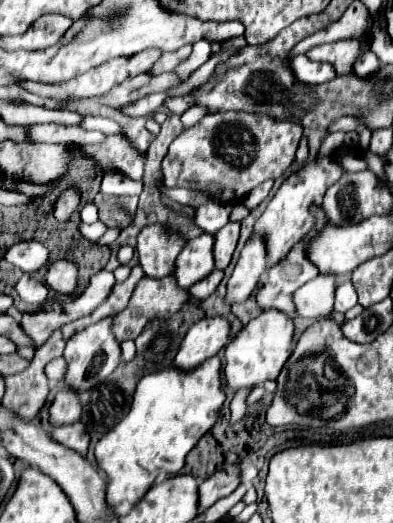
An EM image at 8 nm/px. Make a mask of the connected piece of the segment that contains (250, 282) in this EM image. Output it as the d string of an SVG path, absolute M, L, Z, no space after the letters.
M251 234L245 248L241 250L241 256L235 264L233 276L227 284L227 302L237 304L245 302L251 292L255 290L259 278L267 270L267 248L265 248L265 236Z

